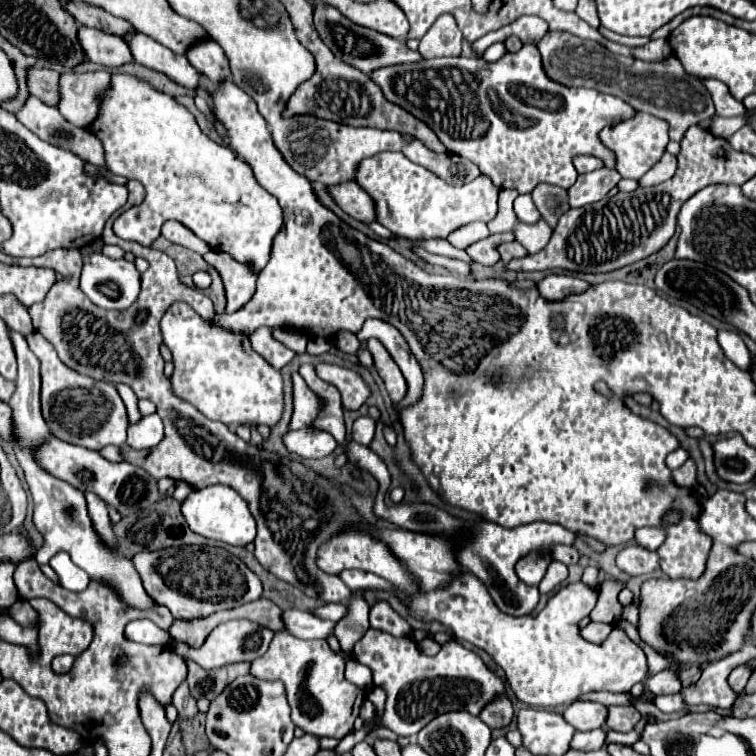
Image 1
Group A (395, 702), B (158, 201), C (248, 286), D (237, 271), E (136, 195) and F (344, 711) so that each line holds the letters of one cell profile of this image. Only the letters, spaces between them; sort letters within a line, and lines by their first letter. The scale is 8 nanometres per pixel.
A
B
C D
E
F

